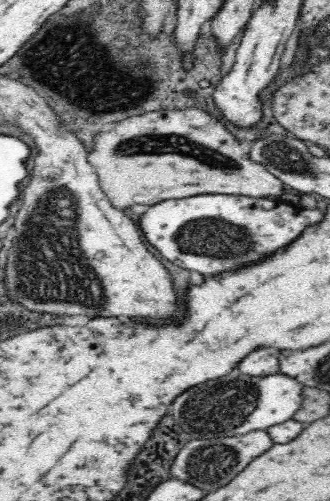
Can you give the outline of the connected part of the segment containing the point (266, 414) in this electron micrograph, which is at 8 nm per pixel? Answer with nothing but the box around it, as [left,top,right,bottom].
[171,368,303,440]

